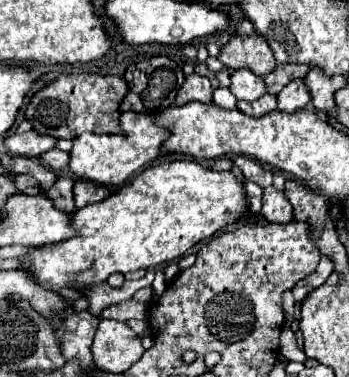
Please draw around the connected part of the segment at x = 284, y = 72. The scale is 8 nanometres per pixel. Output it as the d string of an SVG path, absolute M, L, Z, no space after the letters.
M280 63L270 75L264 77L266 91L272 95L278 95L292 79L300 79L310 71L308 65L296 65L296 63Z

